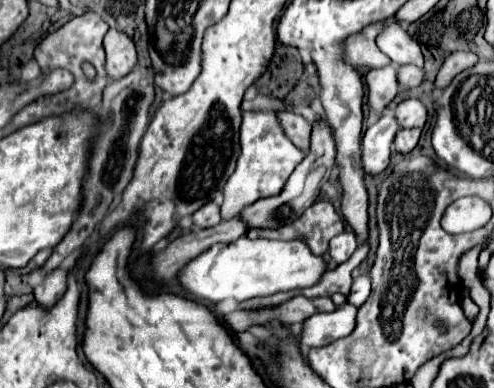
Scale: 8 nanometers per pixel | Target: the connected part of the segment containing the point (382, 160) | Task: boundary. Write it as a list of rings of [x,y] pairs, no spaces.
[[[385,110],[383,116],[367,128],[367,132],[363,134],[363,168],[367,174],[375,176],[381,174],[387,164],[389,164],[389,154],[391,154],[391,144],[393,138],[399,130],[399,124],[393,116],[391,110]]]

